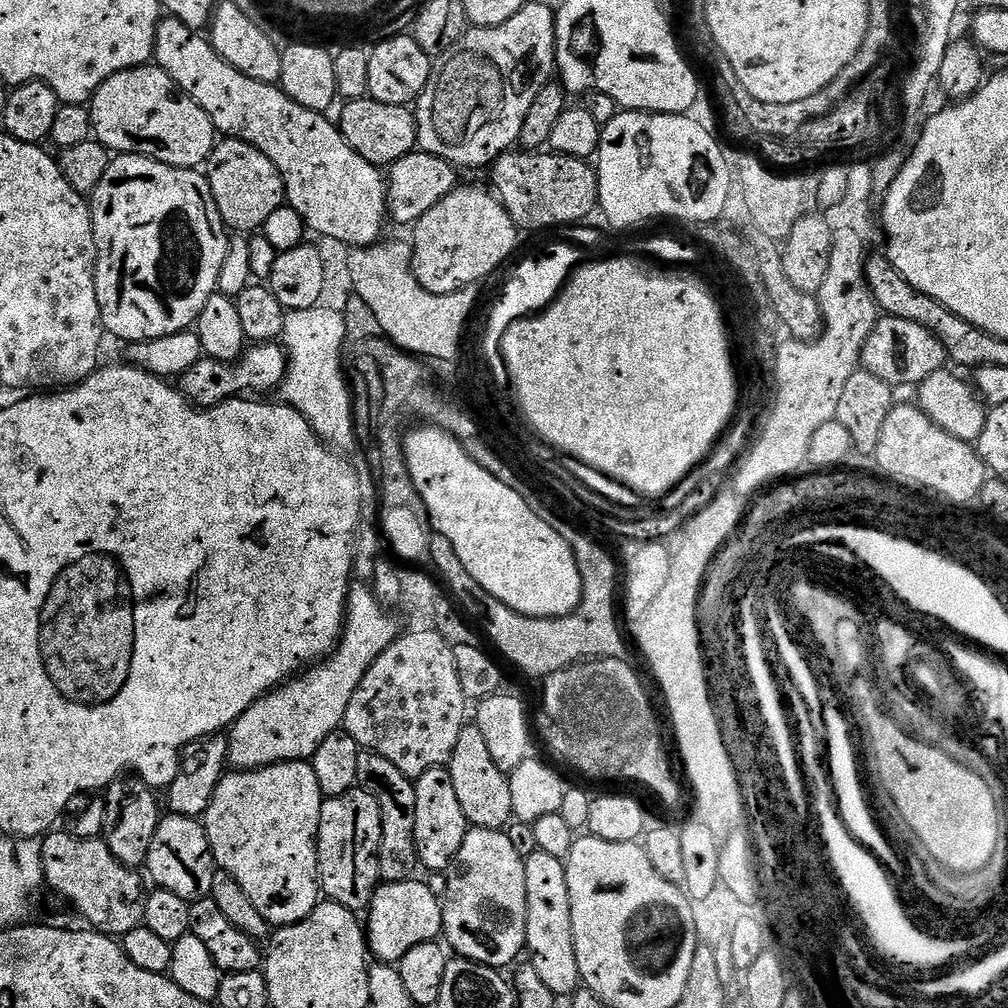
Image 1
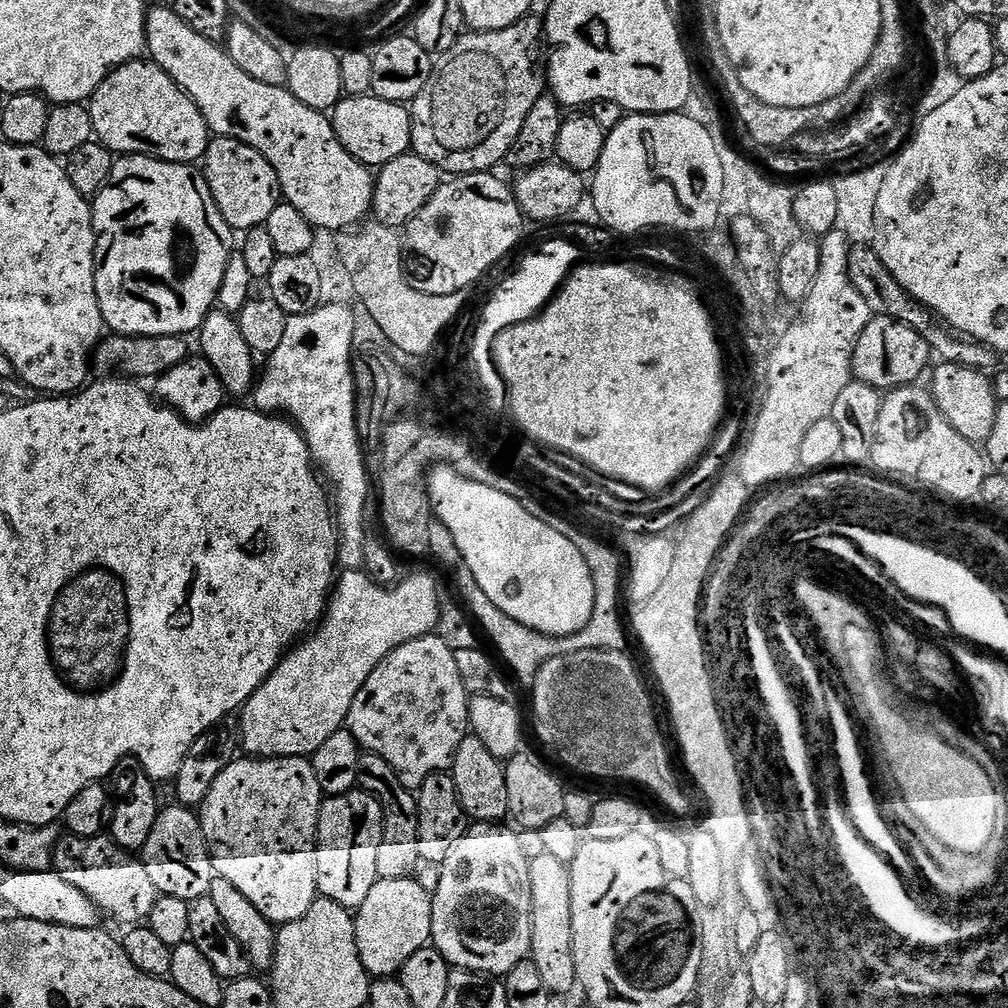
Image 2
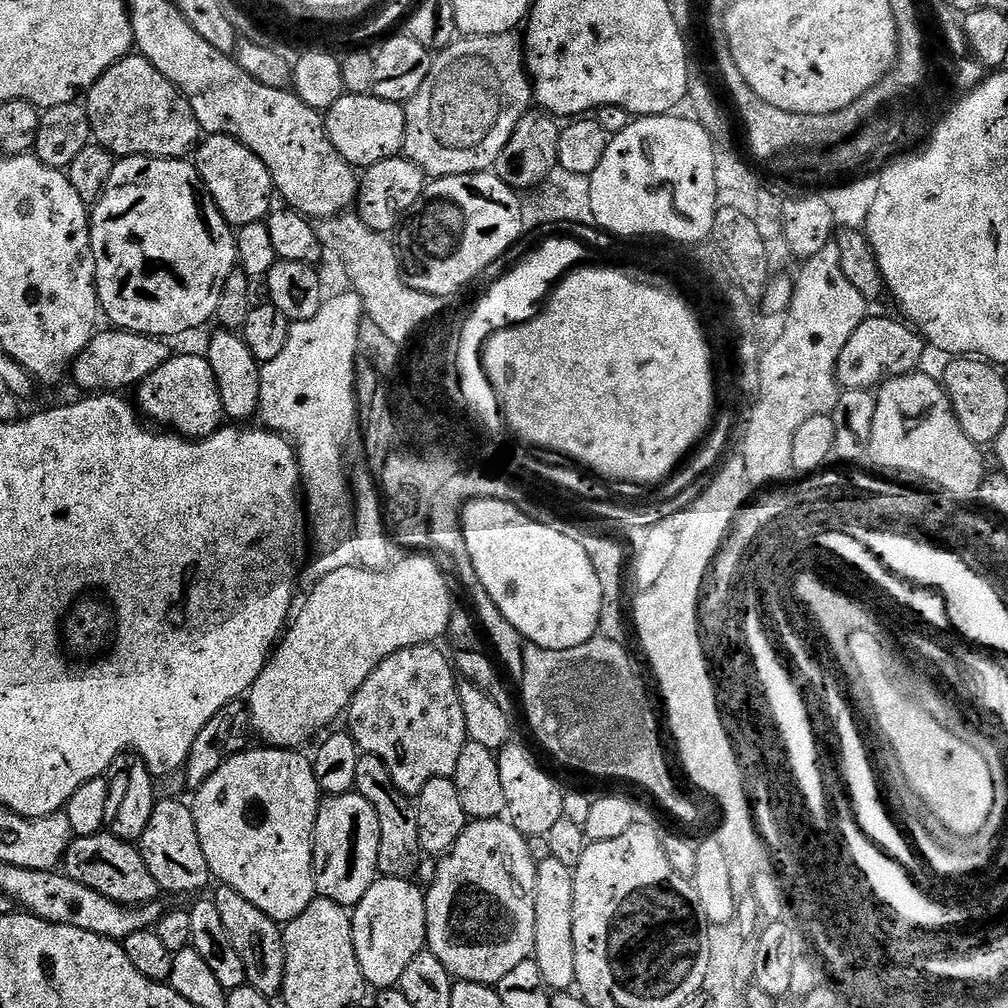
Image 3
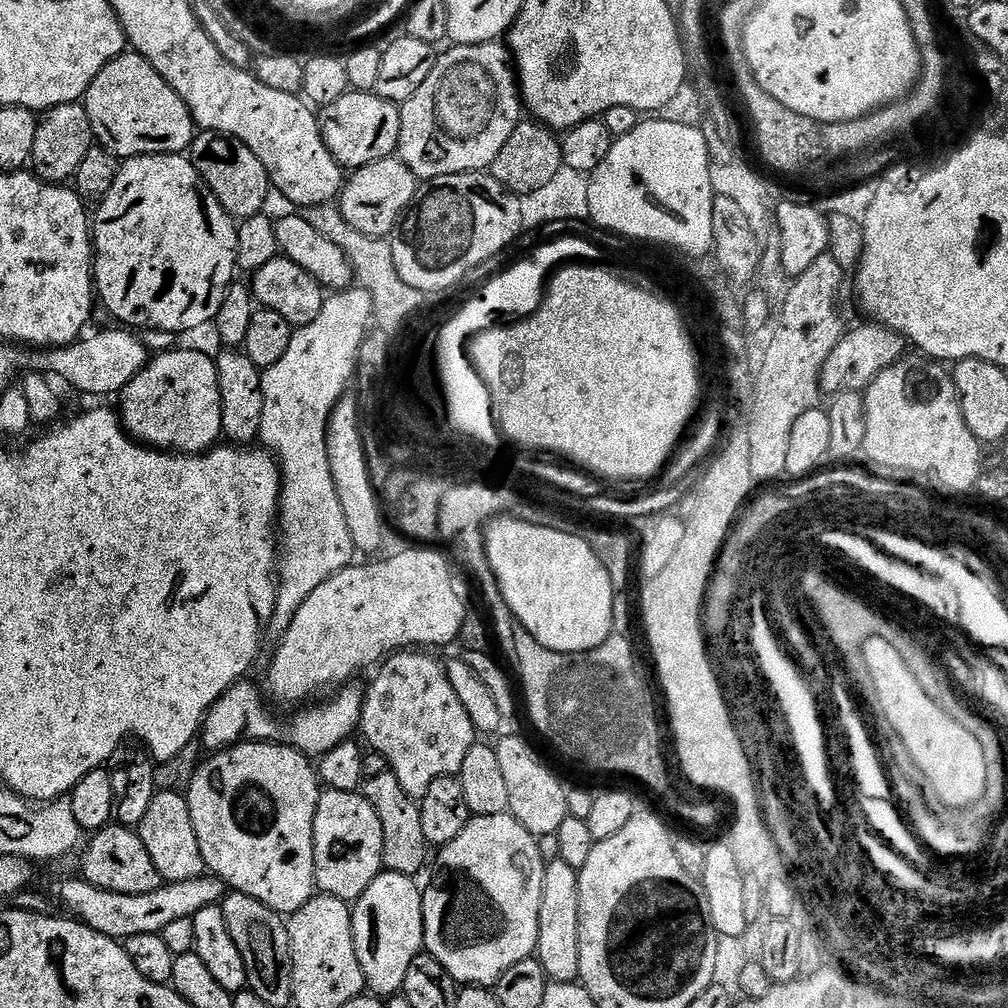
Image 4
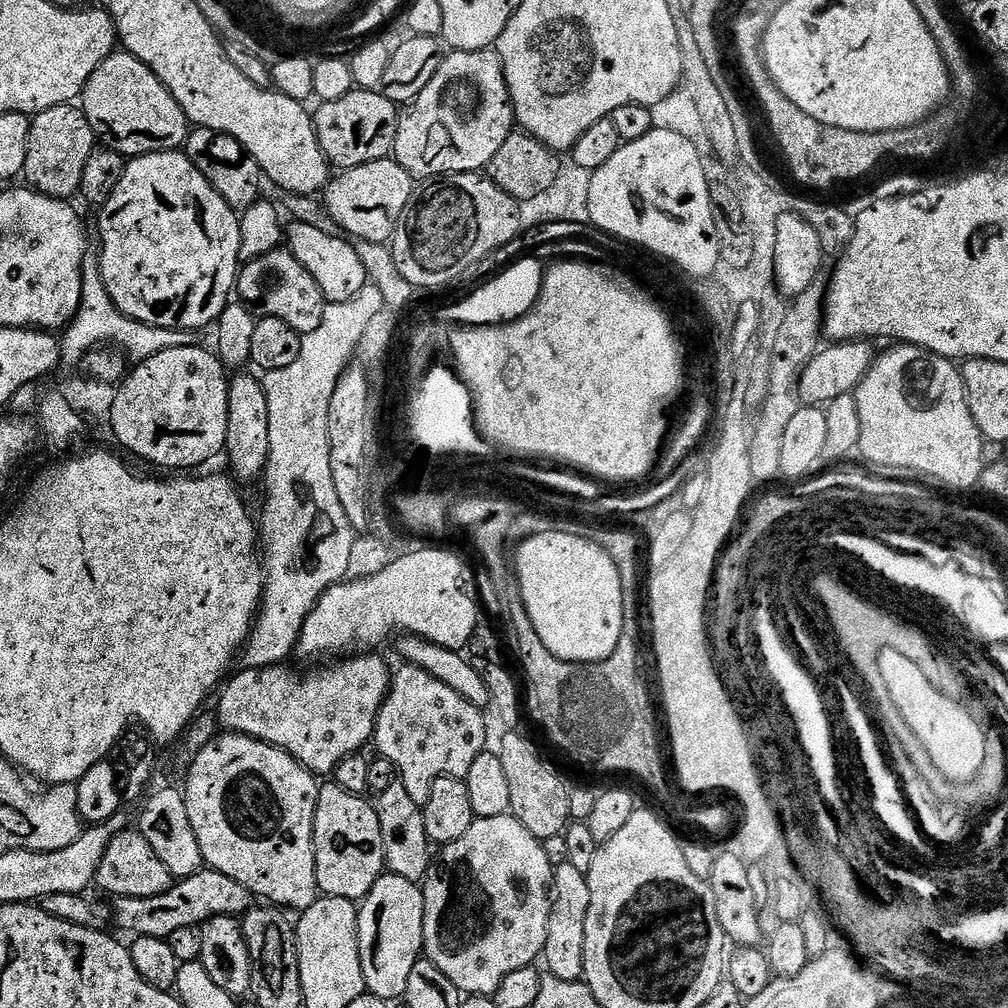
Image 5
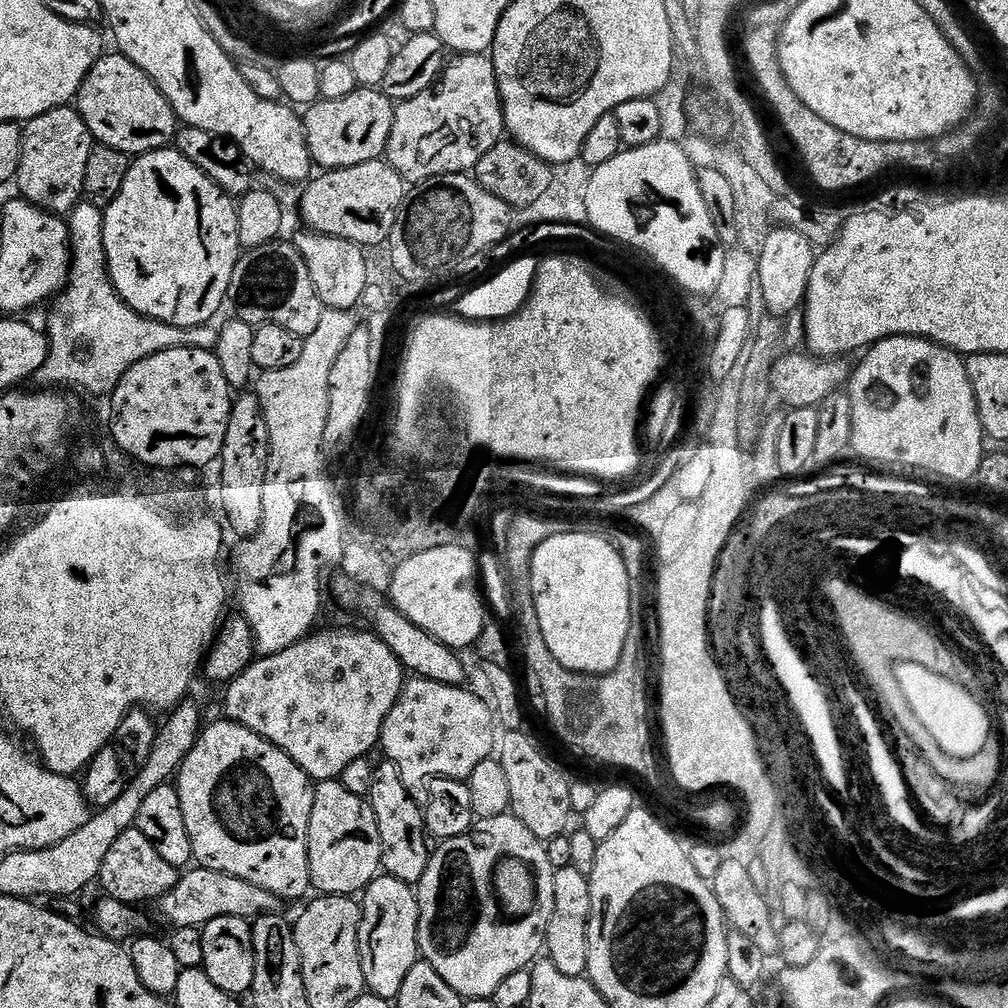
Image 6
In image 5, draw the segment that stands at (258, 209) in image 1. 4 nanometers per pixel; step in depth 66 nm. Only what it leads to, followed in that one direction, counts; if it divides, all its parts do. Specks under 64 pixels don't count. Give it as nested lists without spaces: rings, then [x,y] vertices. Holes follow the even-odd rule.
[[[193,127],[188,133],[188,140],[185,142],[183,153],[198,171],[222,194],[222,198],[229,206],[237,210],[249,208],[262,196],[262,173],[256,165],[256,160],[244,149],[234,138],[225,132],[215,132],[209,128]]]

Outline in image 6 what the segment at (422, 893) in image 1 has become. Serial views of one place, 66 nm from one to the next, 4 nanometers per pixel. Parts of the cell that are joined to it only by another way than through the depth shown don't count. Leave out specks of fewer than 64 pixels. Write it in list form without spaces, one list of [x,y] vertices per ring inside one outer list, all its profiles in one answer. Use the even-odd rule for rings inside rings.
[[[381,874],[364,889],[360,913],[360,961],[364,987],[371,995],[395,1001],[402,990],[402,982],[406,982],[406,974],[410,974],[410,966],[421,959],[419,913],[415,887],[398,878]]]

